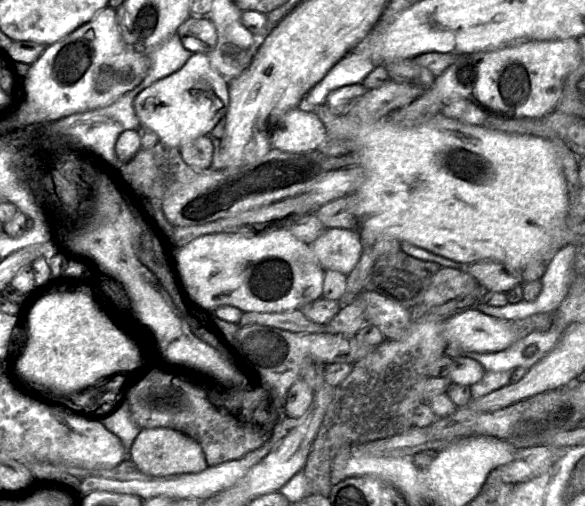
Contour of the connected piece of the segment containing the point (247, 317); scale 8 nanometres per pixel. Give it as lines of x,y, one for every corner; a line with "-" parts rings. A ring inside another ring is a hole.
299,309
281,313
243,312
237,324
240,327
250,324
269,325
295,333
327,333
325,324
314,323

